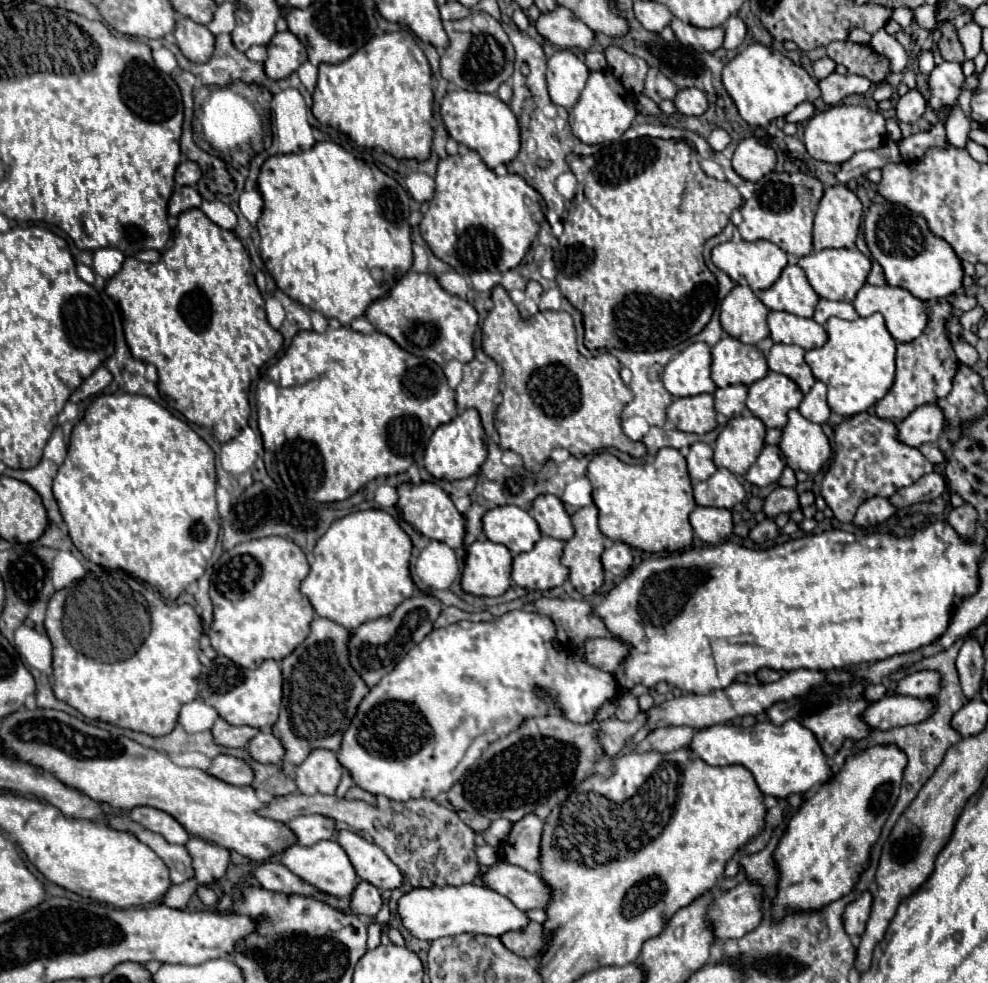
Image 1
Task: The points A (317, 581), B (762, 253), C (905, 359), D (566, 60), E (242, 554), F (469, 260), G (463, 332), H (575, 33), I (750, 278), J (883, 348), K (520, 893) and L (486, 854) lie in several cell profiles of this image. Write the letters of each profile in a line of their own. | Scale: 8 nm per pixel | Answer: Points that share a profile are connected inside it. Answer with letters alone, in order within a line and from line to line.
A
B I
C
D
E
F
G
H
J
K
L

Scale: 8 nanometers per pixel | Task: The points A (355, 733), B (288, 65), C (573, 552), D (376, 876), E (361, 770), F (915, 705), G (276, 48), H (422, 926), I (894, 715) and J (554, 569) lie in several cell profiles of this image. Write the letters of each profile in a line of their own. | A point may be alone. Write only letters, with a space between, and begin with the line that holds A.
A E
B G
C
D
F I
H
J

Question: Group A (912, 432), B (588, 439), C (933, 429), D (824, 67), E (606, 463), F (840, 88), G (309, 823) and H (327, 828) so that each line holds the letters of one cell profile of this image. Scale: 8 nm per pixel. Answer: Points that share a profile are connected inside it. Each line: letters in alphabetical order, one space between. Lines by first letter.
A C
B
D
E
F
G H

